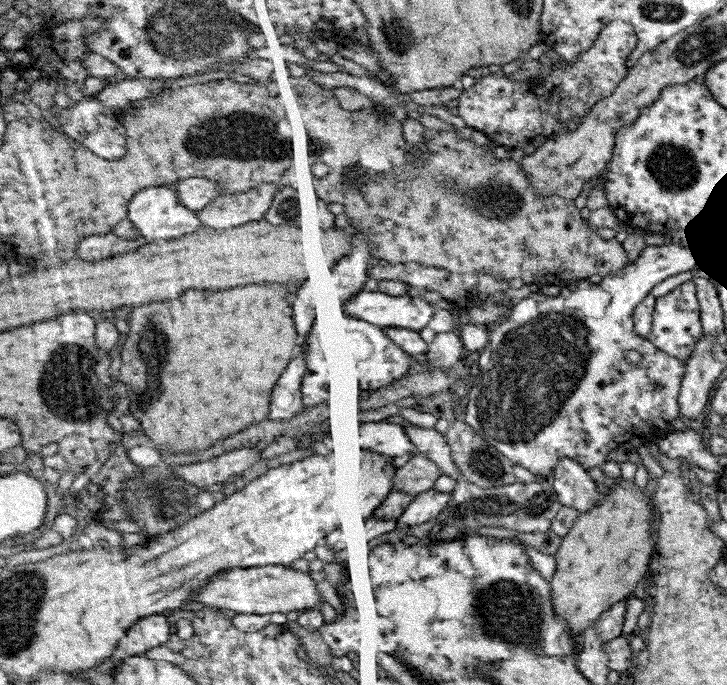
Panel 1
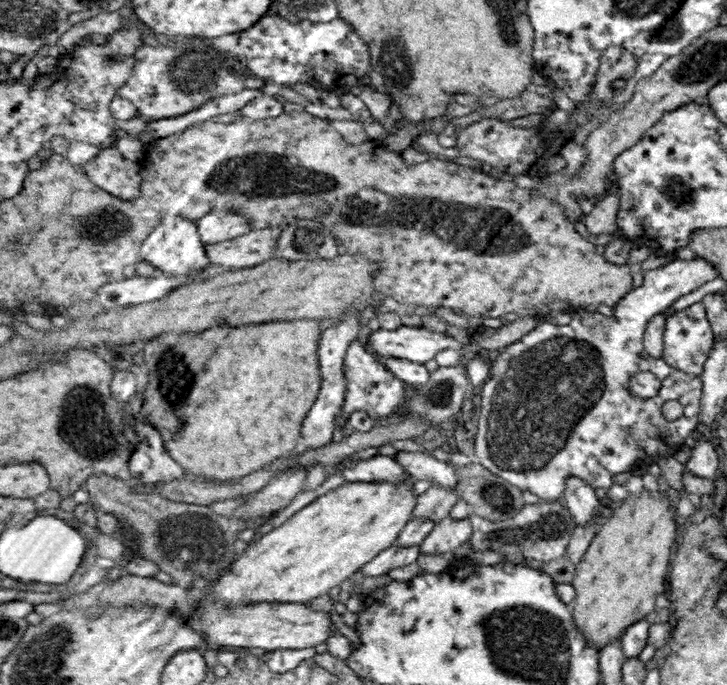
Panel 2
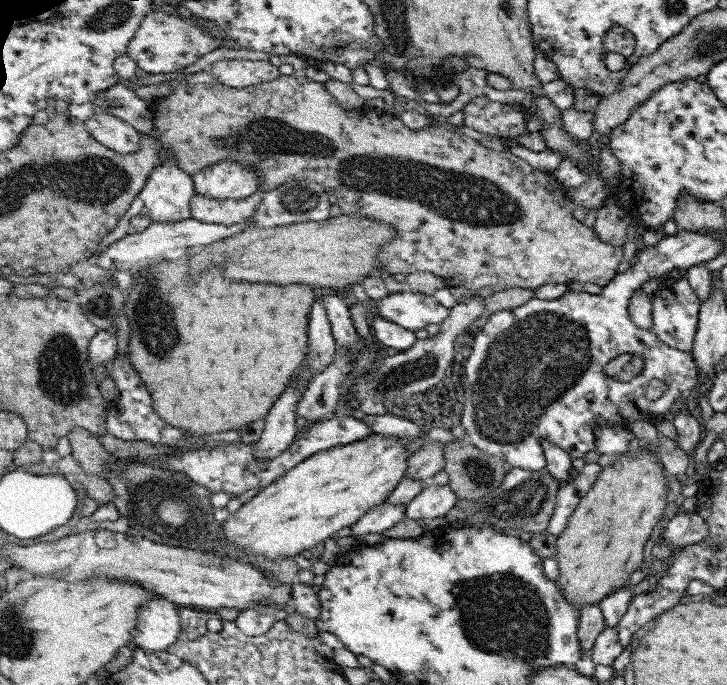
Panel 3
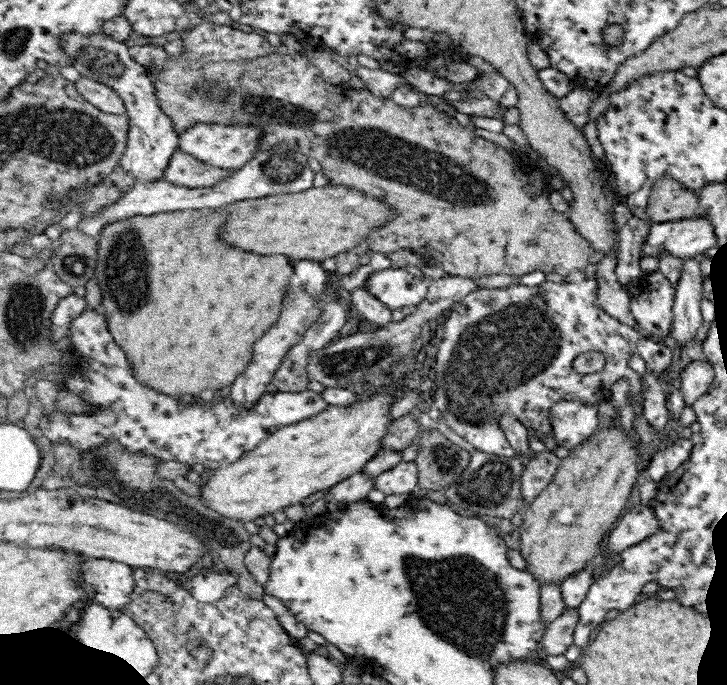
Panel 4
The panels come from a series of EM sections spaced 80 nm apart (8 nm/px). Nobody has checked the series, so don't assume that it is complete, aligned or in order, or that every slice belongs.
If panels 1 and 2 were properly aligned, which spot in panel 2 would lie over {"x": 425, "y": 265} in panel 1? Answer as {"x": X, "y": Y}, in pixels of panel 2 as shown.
{"x": 423, "y": 299}

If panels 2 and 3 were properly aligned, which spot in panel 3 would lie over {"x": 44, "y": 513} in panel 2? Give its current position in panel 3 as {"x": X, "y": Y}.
{"x": 24, "y": 466}

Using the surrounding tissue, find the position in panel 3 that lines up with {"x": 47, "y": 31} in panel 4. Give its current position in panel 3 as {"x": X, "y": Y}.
{"x": 59, "y": 74}

